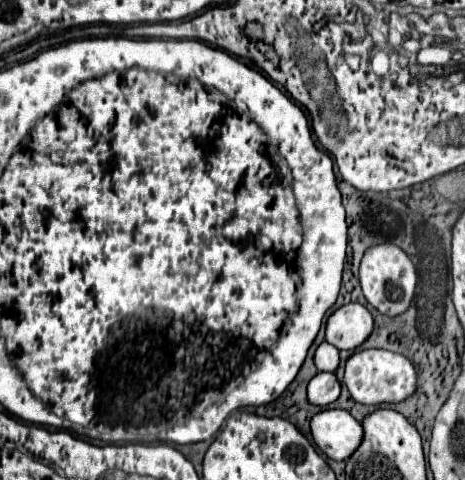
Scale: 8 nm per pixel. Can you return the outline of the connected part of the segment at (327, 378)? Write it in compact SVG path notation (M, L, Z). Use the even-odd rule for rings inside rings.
M318 372L308 384L308 400L316 406L328 406L340 398L340 382L332 372Z

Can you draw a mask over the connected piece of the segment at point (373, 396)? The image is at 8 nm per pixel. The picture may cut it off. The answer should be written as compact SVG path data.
M356 350L354 356L346 362L344 382L352 398L360 404L382 406L382 404L398 404L408 400L418 388L418 372L412 362L396 352L388 350Z

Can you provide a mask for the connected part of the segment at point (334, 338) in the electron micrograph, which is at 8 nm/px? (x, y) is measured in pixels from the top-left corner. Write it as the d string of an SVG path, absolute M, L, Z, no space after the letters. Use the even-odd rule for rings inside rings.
M344 304L328 318L326 340L338 350L354 352L370 338L372 330L372 314L362 304Z

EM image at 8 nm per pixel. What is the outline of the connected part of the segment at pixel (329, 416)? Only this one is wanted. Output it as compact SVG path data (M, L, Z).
M322 410L312 418L310 428L316 446L332 460L352 456L364 438L360 422L346 410Z

